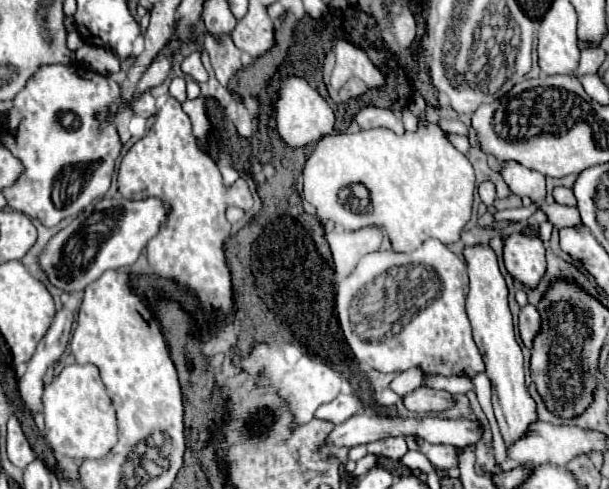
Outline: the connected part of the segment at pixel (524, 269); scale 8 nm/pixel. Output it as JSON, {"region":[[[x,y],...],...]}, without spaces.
{"region":[[[513,233],[505,241],[503,259],[513,279],[521,281],[527,287],[535,287],[545,273],[545,247],[539,237]]]}

